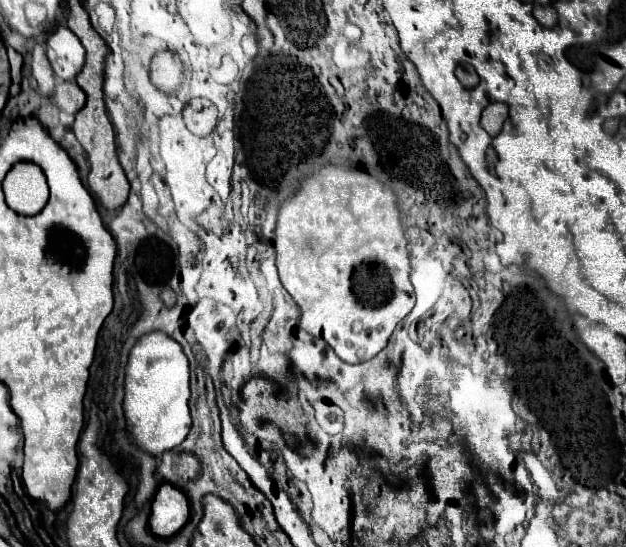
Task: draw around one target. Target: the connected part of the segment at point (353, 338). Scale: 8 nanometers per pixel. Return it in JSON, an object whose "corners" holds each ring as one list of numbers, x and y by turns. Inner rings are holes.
{"corners":[[321,166,317,168,305,182,299,182,297,190,293,190,291,196,287,196,281,206,279,206,279,216,277,216,277,228,275,228,275,264,279,270,279,278,283,288,291,294,295,304,301,308,301,320,299,328,309,332,311,336,321,336,333,350,335,354,347,362,347,364,359,364,371,360,377,352,381,352,387,346,387,340,395,326,413,310,415,306,415,294,413,294,413,284,409,280,411,274,411,262,409,262,409,252,407,252,407,238,405,230,401,224,401,212,395,202,393,190,389,190,383,182,373,178,371,174,365,174,363,170,355,170,349,166]]}

